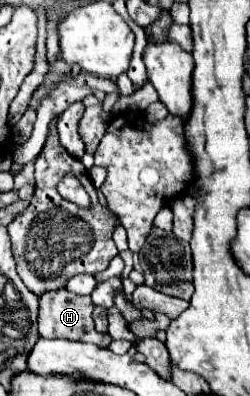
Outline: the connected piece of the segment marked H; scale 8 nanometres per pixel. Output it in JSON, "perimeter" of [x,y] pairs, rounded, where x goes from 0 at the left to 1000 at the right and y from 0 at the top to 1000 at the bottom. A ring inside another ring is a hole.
{"perimeter":[[[260,725],[228,735],[180,735],[156,750],[156,846],[172,856],[268,856],[268,861],[332,861],[332,866],[380,866],[388,876],[436,876],[444,851],[420,841],[388,841],[372,821],[372,765],[364,750],[332,750],[308,740],[268,735]]]}

